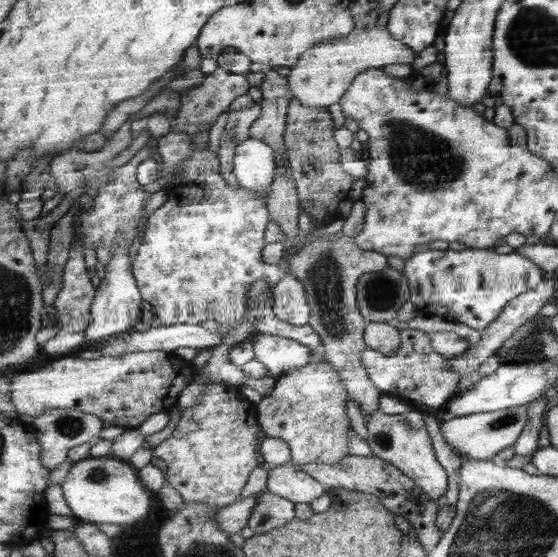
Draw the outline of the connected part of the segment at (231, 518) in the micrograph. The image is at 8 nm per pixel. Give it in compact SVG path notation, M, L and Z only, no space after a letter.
M260 493L248 498L240 497L234 504L218 510L216 522L220 524L220 530L224 531L224 534L228 534L228 536L241 533L242 529L247 527L250 517L252 517L252 513L256 509L258 497L260 497Z

